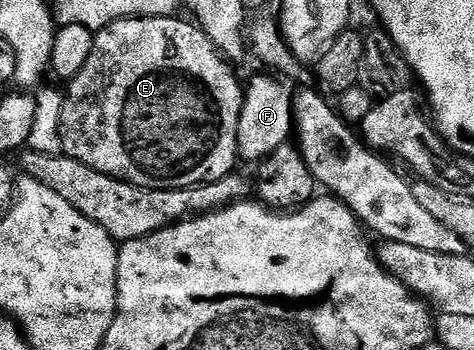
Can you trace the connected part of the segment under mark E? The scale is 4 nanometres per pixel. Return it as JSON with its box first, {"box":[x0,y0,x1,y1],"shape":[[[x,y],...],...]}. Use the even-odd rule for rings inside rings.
{"box":[61,16,245,189],"shape":[[[180,16],[167,17],[124,17],[121,21],[113,21],[107,27],[96,30],[91,55],[87,55],[87,63],[68,82],[64,90],[61,117],[61,152],[71,159],[79,159],[79,163],[87,163],[87,167],[95,167],[95,171],[103,171],[103,175],[111,175],[120,181],[126,181],[148,189],[182,189],[192,185],[206,185],[212,181],[223,179],[238,168],[237,132],[241,108],[245,102],[243,81],[236,77],[234,66],[230,65],[216,47],[207,39],[207,35],[192,20],[180,21]]]}

